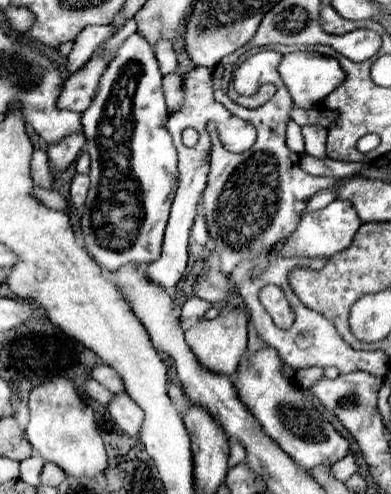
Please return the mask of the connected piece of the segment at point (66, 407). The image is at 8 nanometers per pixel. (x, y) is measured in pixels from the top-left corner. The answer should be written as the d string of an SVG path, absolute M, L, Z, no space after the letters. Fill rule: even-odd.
M55 376L35 386L29 394L29 410L31 410L31 416L29 416L29 426L27 426L27 440L37 456L41 456L47 462L57 464L67 476L73 476L73 478L97 478L99 474L107 470L107 454L105 454L103 440L97 432L97 426L95 426L93 410L79 398L75 384L71 380L63 376L59 378Z

